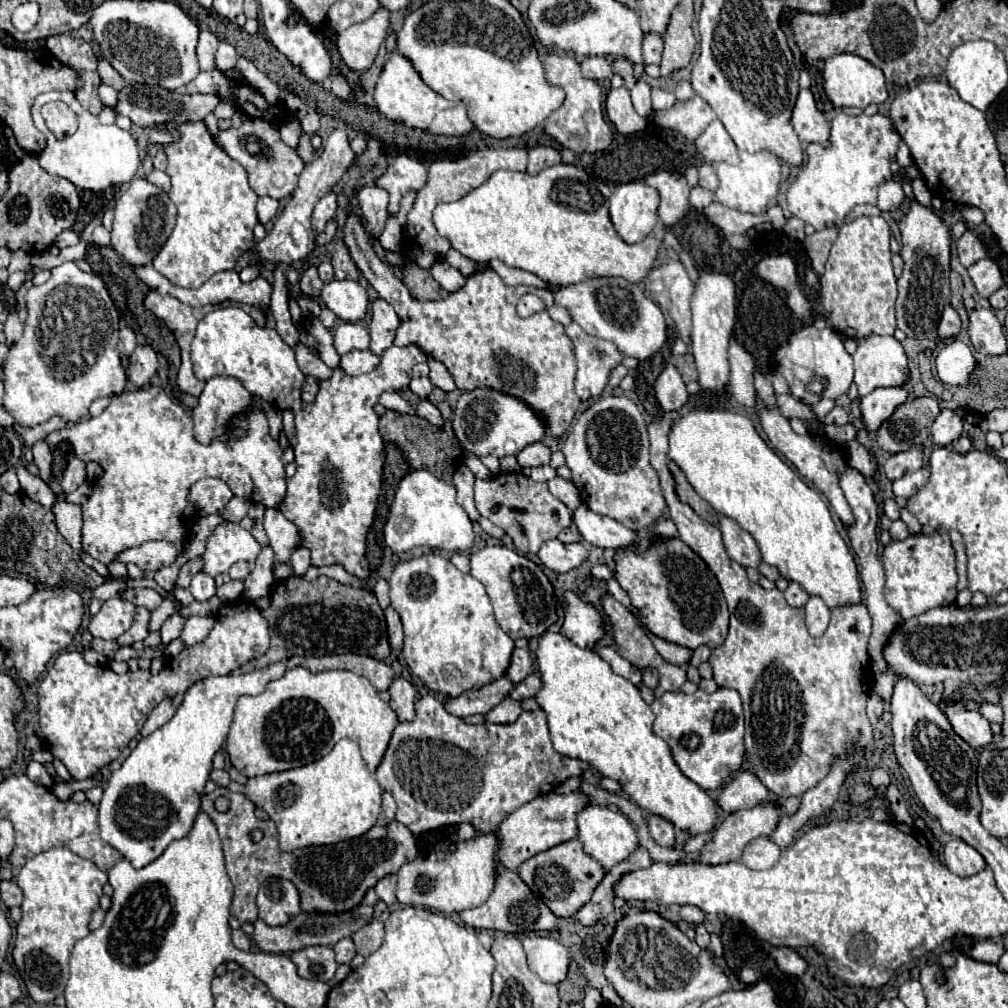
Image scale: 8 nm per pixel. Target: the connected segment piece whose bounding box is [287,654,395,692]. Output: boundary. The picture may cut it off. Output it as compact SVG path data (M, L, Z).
M341 654L341 656L323 656L323 658L315 658L315 656L293 656L287 660L287 668L295 668L295 666L303 666L309 672L325 672L325 670L351 670L363 678L367 678L371 682L371 686L375 690L387 690L395 678L393 670L375 658L369 656L357 656L357 654Z

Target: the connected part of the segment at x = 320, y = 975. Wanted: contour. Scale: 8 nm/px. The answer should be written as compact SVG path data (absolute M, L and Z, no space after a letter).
M327 946L303 948L299 952L291 952L289 958L295 962L301 978L329 982L337 970L335 952L333 948L327 948Z

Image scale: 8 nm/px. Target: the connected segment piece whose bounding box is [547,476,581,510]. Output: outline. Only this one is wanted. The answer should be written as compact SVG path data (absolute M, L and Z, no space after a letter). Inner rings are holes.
M555 476L553 480L547 482L547 486L549 486L549 492L551 492L557 500L561 500L569 510L573 510L573 508L577 508L577 506L581 504L579 492L577 492L577 488L575 488L573 482Z

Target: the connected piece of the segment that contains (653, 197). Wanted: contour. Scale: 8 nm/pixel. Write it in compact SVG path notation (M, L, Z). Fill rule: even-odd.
M645 182L617 184L611 194L611 220L617 234L629 242L641 242L657 226L659 192Z

